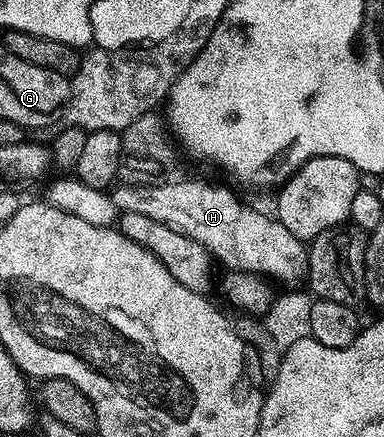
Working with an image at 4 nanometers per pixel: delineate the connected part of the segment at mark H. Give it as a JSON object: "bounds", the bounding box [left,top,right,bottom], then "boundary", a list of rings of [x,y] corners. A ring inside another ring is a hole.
{"bounds":[110,179,308,281],"boundary":[[[184,179],[181,183],[168,183],[169,181],[161,181],[158,183],[120,183],[119,185],[113,186],[110,191],[110,198],[112,204],[116,206],[117,212],[120,213],[142,213],[146,217],[151,217],[153,221],[162,221],[170,229],[174,229],[178,233],[182,233],[186,237],[190,237],[194,241],[198,241],[198,245],[202,245],[208,251],[209,256],[213,260],[216,259],[220,263],[225,263],[228,266],[229,272],[234,271],[251,271],[254,275],[263,275],[269,277],[271,280],[277,281],[276,279],[296,279],[305,274],[308,270],[308,247],[306,246],[305,240],[294,237],[294,233],[290,233],[290,229],[286,229],[286,225],[282,225],[280,220],[273,217],[271,214],[262,215],[258,211],[254,211],[252,208],[247,207],[234,192],[228,187],[219,187],[216,183],[202,183],[196,179]]]}

